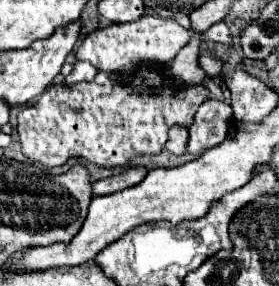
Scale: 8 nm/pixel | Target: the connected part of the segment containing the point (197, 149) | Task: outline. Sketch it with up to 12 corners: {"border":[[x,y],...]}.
{"border":[[204,101],[194,117],[186,153],[202,153],[228,135],[228,103]]}

